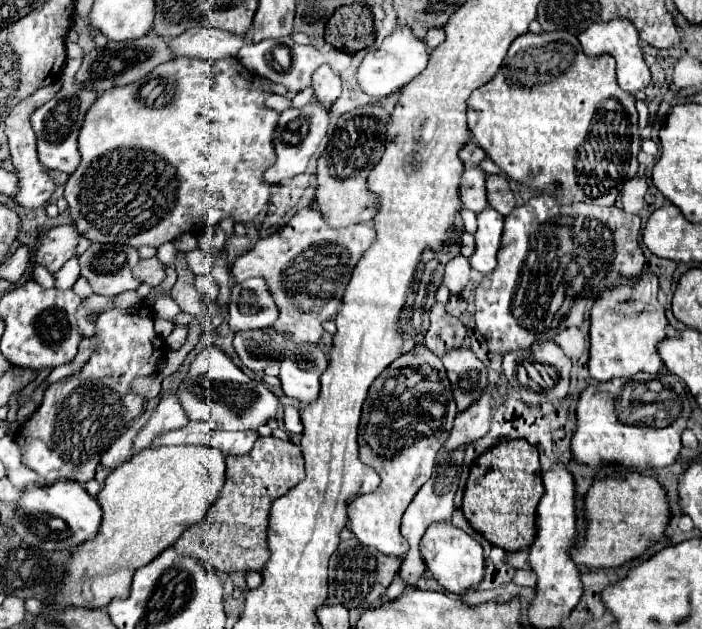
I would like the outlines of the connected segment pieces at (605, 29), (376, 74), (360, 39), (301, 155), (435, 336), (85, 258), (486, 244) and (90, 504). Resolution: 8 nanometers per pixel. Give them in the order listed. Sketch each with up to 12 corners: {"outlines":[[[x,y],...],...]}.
{"outlines":[[[626,18],[596,22],[578,40],[586,56],[610,54],[618,86],[650,84],[638,32]],[[410,30],[368,52],[356,80],[368,96],[390,96],[428,62]],[[340,6],[324,40],[342,52],[374,42],[372,12]],[[318,102],[288,108],[274,130],[276,162],[266,184],[308,166],[326,136],[330,112]],[[442,304],[430,310],[422,344],[436,356],[464,344],[466,326]],[[90,244],[78,260],[94,294],[140,286],[132,246]],[[488,206],[478,214],[472,270],[494,270],[504,216]],[[28,484],[10,526],[30,546],[94,538],[102,508],[82,484]]]}

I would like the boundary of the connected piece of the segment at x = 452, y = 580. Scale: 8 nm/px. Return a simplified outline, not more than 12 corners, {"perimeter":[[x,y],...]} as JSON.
{"perimeter":[[450,522],[424,532],[426,574],[454,594],[484,578],[482,546]]}

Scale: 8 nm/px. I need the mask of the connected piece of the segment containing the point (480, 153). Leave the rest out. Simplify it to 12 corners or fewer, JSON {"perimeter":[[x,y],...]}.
{"perimeter":[[472,138],[460,150],[466,166],[476,166],[486,158]]}

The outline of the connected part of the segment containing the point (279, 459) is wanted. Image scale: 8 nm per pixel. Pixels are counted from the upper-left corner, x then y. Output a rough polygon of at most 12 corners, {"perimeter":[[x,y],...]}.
{"perimeter":[[294,442],[226,458],[204,522],[174,542],[210,572],[266,564],[272,502],[304,476]]}

